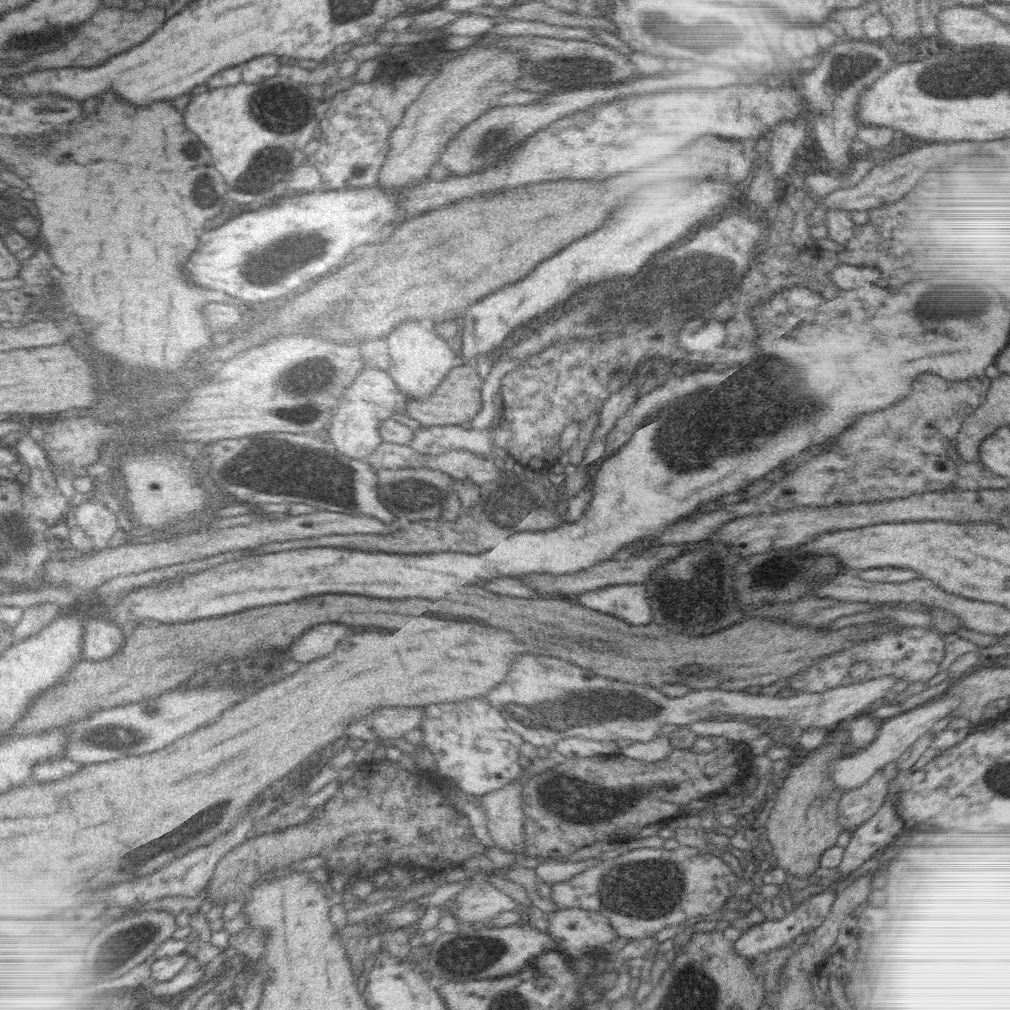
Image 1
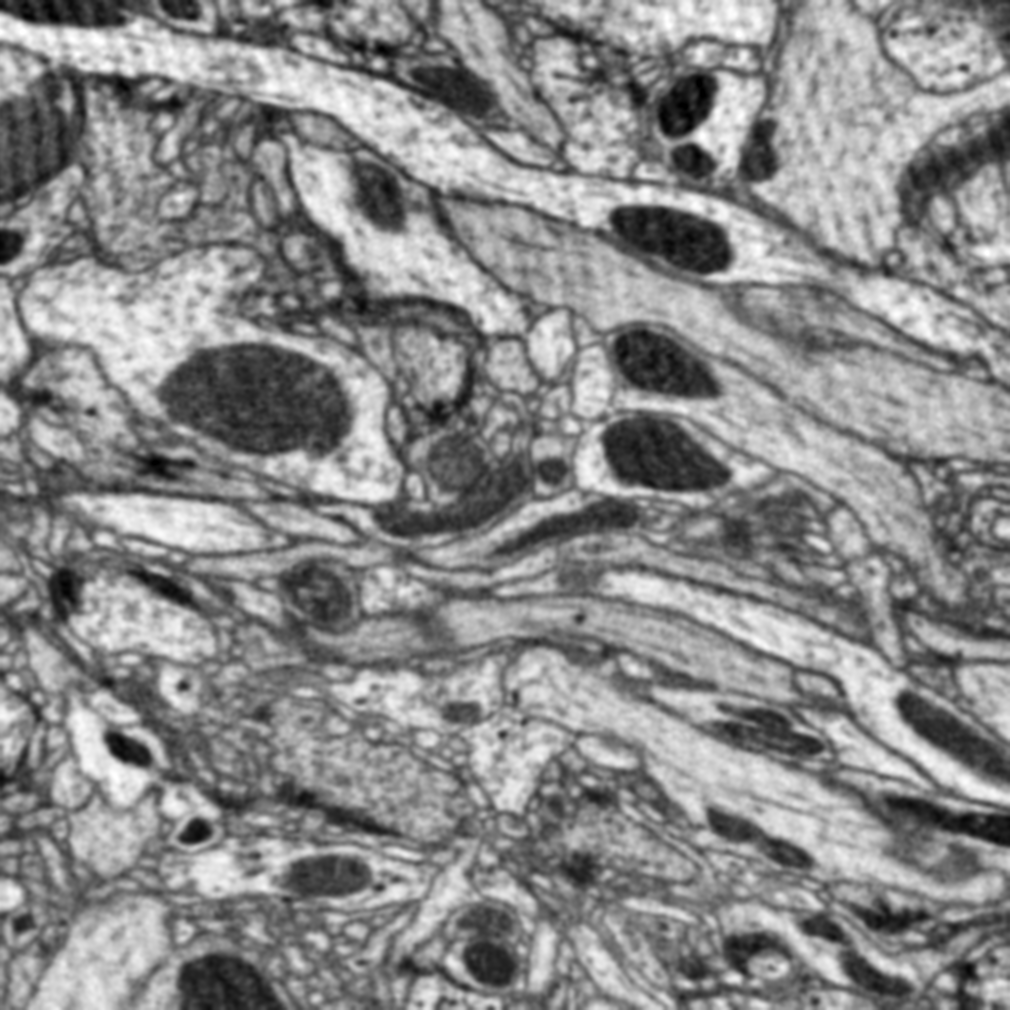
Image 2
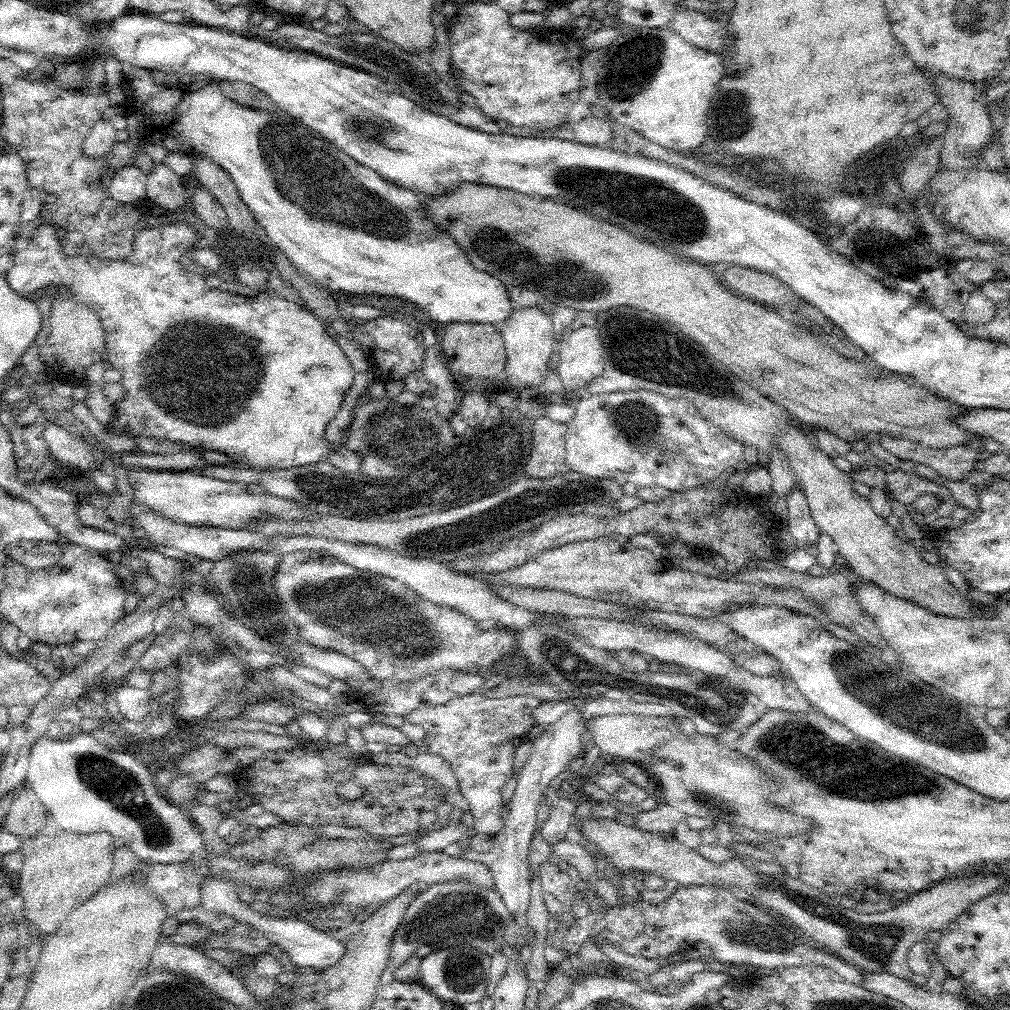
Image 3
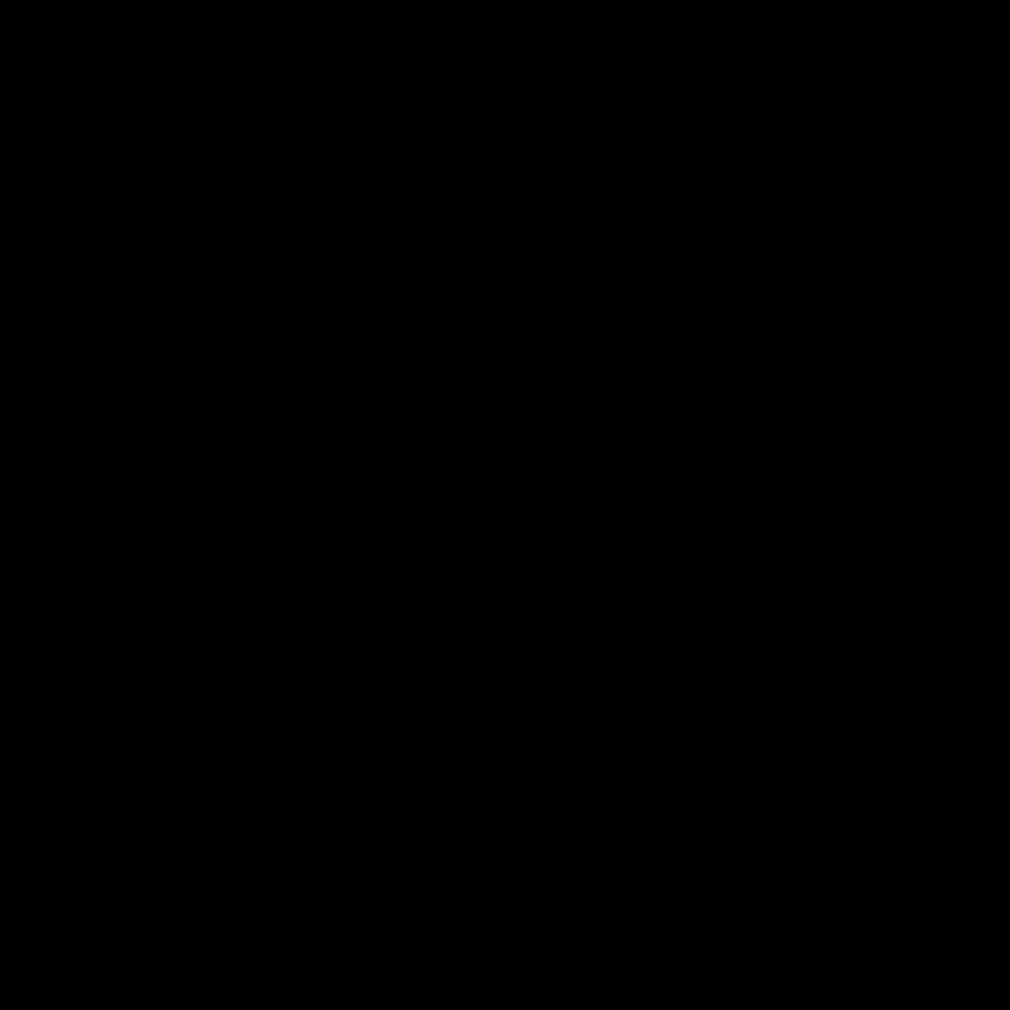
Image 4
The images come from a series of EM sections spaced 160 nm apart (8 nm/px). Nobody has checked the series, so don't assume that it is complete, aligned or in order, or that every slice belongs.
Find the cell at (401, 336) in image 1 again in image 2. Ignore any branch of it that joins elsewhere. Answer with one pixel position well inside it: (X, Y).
(548, 340)

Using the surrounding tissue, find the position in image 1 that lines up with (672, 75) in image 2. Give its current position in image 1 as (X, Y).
(291, 79)

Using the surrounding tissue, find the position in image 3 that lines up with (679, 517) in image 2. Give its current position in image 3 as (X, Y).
(668, 501)

